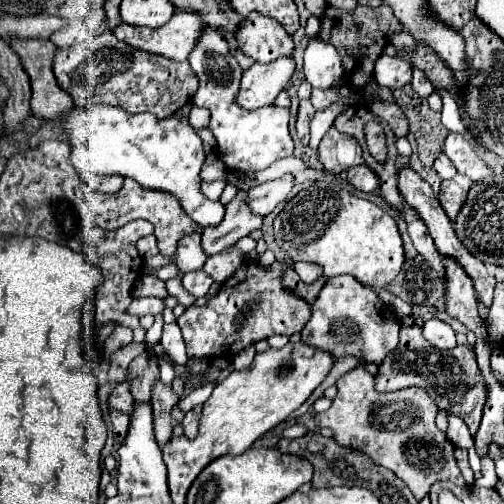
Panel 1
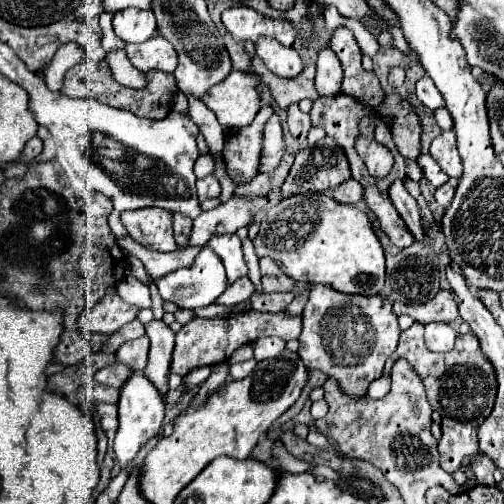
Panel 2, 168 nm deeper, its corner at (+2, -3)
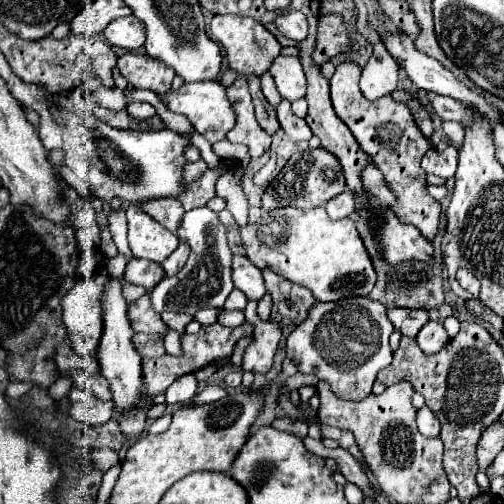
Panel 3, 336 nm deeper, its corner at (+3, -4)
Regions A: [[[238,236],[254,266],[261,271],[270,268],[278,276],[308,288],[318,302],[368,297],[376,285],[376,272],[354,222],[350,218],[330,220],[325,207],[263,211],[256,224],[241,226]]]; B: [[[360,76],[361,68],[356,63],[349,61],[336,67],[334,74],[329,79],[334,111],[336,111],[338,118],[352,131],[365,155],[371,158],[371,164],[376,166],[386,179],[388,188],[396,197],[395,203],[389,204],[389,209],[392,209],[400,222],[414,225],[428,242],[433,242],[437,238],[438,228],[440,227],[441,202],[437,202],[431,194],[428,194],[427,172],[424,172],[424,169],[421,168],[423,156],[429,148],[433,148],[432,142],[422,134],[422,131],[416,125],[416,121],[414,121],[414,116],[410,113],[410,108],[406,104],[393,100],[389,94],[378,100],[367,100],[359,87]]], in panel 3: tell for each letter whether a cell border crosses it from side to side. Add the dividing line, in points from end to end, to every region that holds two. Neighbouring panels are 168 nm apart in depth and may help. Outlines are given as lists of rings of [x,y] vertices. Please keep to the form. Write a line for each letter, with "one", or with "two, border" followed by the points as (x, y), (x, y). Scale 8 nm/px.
A: one
B: one

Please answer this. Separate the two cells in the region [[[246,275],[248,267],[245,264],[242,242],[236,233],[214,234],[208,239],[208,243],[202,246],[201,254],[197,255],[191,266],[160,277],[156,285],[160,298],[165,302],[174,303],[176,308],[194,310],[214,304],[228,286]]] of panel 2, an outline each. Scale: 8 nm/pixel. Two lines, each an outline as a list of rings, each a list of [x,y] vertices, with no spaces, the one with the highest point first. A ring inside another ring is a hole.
[[[236,233],[214,234],[212,238],[208,239],[206,245],[208,245],[223,262],[228,279],[228,286],[233,285],[233,282],[239,279],[239,277],[248,275],[248,267],[245,264],[242,242]]]
[[[208,245],[202,246],[200,255],[197,255],[189,267],[168,273],[156,281],[159,296],[165,302],[174,303],[176,308],[194,310],[198,307],[212,305],[228,289],[228,279],[223,262]]]

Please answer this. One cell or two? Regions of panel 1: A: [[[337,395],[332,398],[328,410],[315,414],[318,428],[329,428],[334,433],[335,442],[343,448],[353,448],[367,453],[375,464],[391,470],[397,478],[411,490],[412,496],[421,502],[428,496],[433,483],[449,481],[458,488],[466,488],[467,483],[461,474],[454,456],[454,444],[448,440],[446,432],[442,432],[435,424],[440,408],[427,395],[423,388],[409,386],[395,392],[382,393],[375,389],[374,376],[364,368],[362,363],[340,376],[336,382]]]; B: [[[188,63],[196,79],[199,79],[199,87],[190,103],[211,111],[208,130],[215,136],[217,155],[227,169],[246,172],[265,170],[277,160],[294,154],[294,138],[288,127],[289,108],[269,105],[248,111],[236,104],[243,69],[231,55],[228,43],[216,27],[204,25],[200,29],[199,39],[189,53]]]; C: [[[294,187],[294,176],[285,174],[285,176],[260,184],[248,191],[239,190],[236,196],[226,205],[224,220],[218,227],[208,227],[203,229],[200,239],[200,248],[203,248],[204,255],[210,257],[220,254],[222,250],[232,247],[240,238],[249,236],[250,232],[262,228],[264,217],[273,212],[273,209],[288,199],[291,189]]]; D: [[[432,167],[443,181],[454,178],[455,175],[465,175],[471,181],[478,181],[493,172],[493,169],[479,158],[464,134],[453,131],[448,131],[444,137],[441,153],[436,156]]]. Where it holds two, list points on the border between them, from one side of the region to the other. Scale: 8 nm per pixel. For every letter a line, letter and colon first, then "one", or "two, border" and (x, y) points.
A: one
B: one
C: two, border (245, 192), (243, 201), (247, 208), (253, 214), (263, 217)
D: two, border (441, 153), (454, 165), (458, 174)

